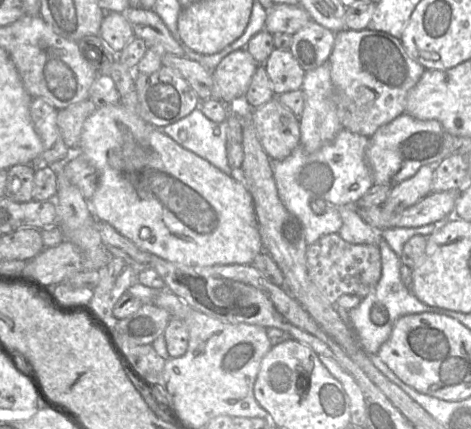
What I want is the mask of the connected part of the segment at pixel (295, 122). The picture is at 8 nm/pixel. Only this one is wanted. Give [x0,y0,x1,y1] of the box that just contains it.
[250,97,300,161]

